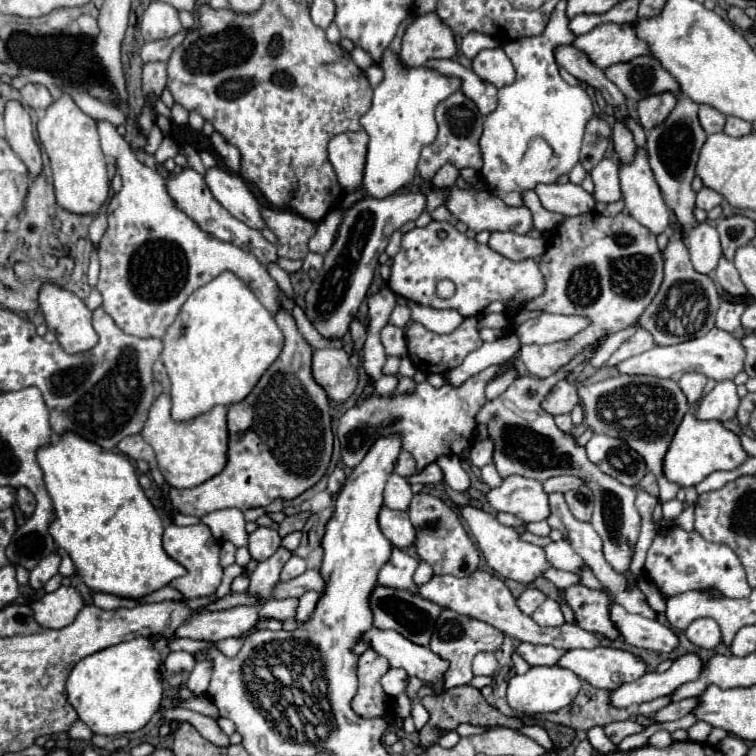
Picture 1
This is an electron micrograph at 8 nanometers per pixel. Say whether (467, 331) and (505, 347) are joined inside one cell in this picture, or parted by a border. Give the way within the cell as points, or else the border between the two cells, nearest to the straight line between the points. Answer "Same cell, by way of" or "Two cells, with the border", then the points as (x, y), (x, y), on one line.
Two cells, with the border (444, 375), (447, 371), (459, 366), (469, 353), (479, 349), (484, 342)

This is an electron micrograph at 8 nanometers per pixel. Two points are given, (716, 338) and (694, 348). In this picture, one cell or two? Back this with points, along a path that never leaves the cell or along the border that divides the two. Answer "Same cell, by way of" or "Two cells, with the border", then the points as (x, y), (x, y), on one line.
Same cell, by way of (706, 345)

